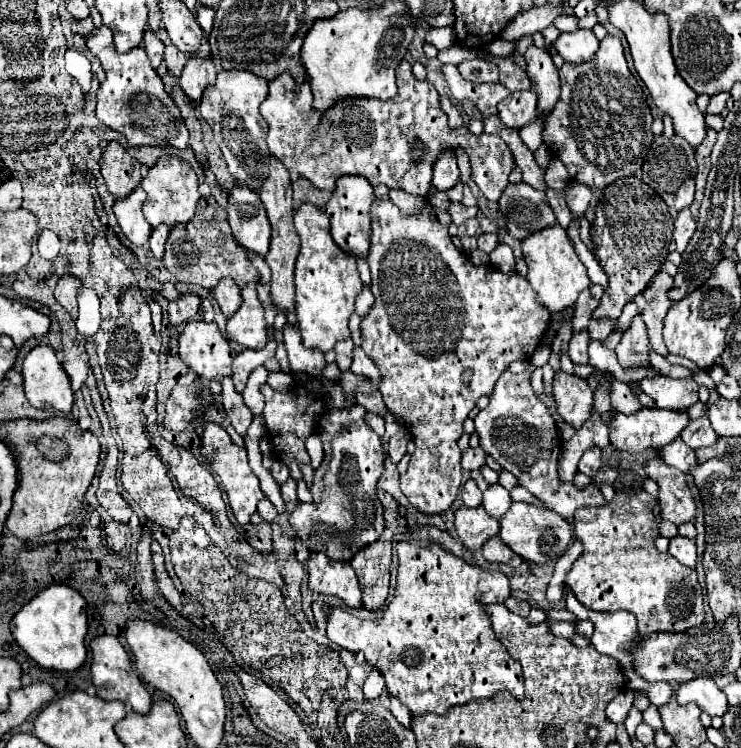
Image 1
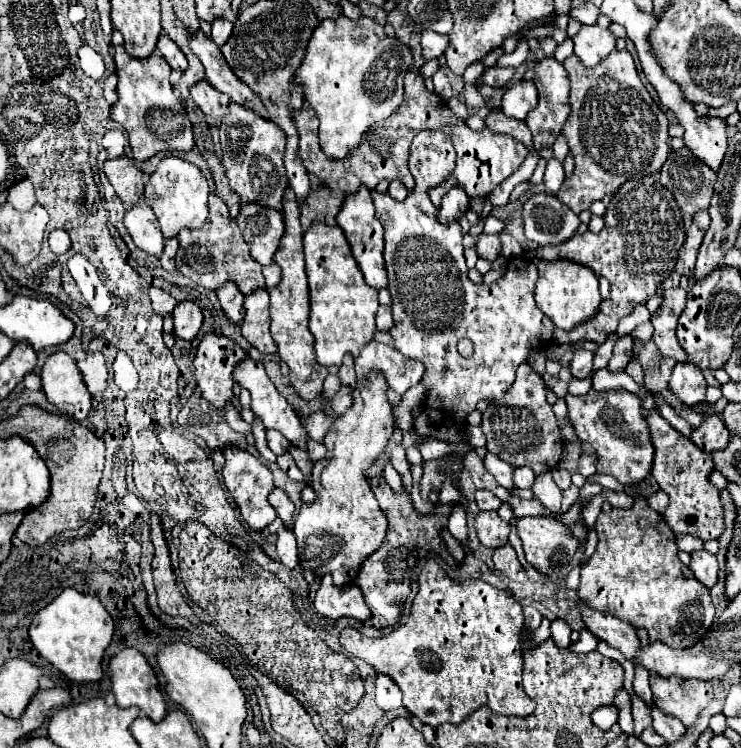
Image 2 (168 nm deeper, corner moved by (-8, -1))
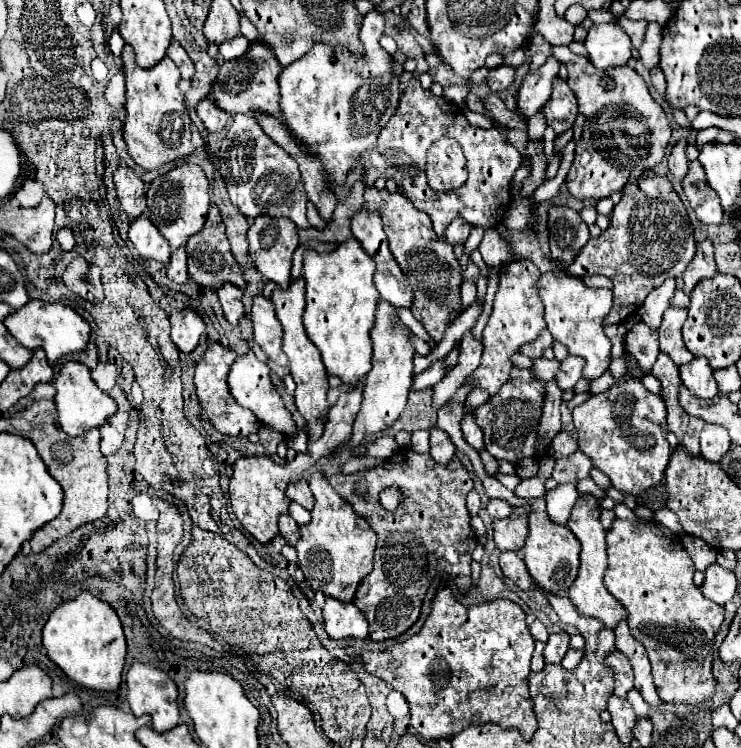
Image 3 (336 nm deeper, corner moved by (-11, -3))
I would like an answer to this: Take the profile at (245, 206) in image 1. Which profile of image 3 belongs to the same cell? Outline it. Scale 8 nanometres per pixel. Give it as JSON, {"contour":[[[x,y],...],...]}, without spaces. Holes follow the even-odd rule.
{"contour":[[[258,216],[248,230],[248,242],[250,242],[250,258],[256,266],[256,270],[264,276],[264,280],[278,284],[280,288],[290,286],[290,268],[292,268],[292,254],[300,246],[298,240],[298,228],[290,218],[272,218],[272,216]]]}

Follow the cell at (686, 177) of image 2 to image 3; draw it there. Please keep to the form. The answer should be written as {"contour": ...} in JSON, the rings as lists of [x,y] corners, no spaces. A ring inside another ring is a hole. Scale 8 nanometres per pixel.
{"contour":[[[692,162],[688,174],[682,180],[682,188],[688,196],[690,206],[698,214],[698,220],[704,224],[722,224],[724,210],[720,206],[718,194],[708,186],[704,168],[700,162]]]}

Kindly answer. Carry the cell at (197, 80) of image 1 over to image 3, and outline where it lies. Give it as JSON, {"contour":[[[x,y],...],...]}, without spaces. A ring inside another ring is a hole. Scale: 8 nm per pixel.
{"contour":[[[210,98],[202,100],[202,102],[196,106],[196,114],[200,116],[200,120],[202,120],[202,124],[206,126],[208,132],[220,132],[220,130],[224,130],[224,126],[226,126],[228,120],[230,120],[230,116],[224,114]]]}

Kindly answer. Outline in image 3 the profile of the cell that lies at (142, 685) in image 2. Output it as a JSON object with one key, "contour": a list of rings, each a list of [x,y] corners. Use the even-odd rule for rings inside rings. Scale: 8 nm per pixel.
{"contour":[[[134,662],[126,674],[126,686],[128,686],[128,704],[136,716],[150,714],[152,716],[152,728],[156,732],[166,732],[172,730],[178,724],[180,718],[180,708],[178,708],[178,688],[174,680],[162,672],[160,668]]]}

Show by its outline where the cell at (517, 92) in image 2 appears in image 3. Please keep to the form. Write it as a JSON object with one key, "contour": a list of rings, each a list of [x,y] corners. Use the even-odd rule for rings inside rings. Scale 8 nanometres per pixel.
{"contour":[[[548,56],[548,60],[538,70],[530,70],[524,76],[516,102],[518,102],[518,110],[526,118],[534,116],[548,102],[552,94],[552,82],[558,78],[558,70],[560,70],[560,60]]]}

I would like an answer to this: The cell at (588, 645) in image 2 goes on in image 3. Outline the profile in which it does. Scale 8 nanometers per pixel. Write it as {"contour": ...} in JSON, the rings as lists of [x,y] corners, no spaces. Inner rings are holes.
{"contour":[[[568,650],[566,656],[564,656],[564,660],[562,660],[562,668],[564,670],[574,670],[578,666],[580,658],[582,658],[582,652],[580,650]]]}

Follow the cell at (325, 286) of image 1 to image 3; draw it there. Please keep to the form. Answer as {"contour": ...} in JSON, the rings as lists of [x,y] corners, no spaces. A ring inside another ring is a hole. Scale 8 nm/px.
{"contour":[[[356,238],[340,244],[330,254],[318,254],[314,250],[304,252],[306,308],[302,322],[308,338],[322,354],[326,372],[338,376],[344,384],[356,384],[370,370],[370,328],[374,326],[374,310],[378,302],[372,282],[374,270],[376,262],[372,262]]]}

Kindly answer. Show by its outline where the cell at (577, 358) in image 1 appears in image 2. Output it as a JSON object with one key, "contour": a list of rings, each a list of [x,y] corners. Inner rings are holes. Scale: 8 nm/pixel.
{"contour":[[[577,348],[575,356],[571,360],[571,374],[577,378],[585,378],[593,374],[593,352],[585,350],[585,348]]]}

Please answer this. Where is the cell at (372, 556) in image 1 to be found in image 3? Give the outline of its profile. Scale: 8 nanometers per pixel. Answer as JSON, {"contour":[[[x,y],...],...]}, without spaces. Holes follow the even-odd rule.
{"contour":[[[406,446],[396,450],[382,466],[388,468],[328,476],[332,488],[350,502],[358,516],[370,522],[378,536],[374,570],[362,580],[354,598],[354,604],[370,624],[370,640],[376,642],[398,638],[418,620],[426,590],[438,572],[452,572],[452,578],[458,578],[458,588],[468,592],[472,588],[470,554],[478,546],[466,510],[466,494],[474,488],[474,482],[458,458],[448,464],[436,464],[430,454],[418,454]],[[358,482],[368,484],[366,496],[354,492]],[[392,484],[406,492],[406,502],[396,512],[384,510],[378,500],[378,494]]]}

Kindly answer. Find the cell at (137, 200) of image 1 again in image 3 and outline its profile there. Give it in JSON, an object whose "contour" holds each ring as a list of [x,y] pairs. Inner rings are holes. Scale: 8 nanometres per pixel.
{"contour":[[[144,216],[136,218],[130,224],[128,230],[128,238],[134,244],[134,248],[138,250],[138,254],[142,254],[144,258],[152,258],[158,260],[162,264],[170,262],[170,246],[166,242],[166,238],[160,234],[160,230]]]}

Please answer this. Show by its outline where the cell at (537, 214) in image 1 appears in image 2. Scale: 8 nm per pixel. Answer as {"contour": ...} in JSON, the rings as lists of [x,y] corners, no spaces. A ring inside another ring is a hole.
{"contour":[[[539,192],[523,204],[525,238],[539,246],[561,244],[569,240],[581,224],[577,214],[567,208],[557,196]]]}

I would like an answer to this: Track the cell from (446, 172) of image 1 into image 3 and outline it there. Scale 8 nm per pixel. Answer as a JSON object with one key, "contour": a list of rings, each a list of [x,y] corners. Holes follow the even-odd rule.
{"contour":[[[456,218],[456,220],[452,220],[450,226],[446,228],[446,240],[448,240],[452,246],[464,244],[466,238],[468,238],[468,234],[470,234],[470,228],[472,228],[472,226],[470,226],[468,222],[462,222],[460,218]]]}

